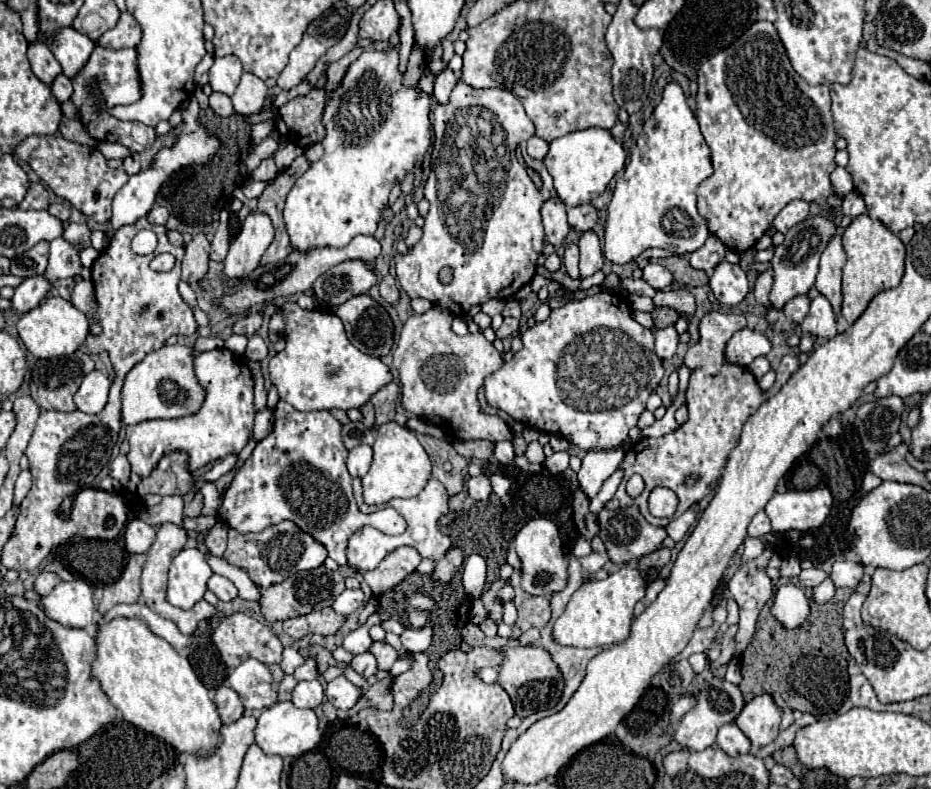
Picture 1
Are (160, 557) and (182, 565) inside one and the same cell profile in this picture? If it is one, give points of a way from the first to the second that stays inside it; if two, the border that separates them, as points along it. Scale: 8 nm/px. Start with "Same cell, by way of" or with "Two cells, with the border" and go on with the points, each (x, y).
Two cells, with the border (185, 547), (172, 560), (168, 570), (168, 582), (166, 584), (167, 601), (181, 609), (191, 610), (194, 609), (194, 606), (199, 601), (203, 600)

